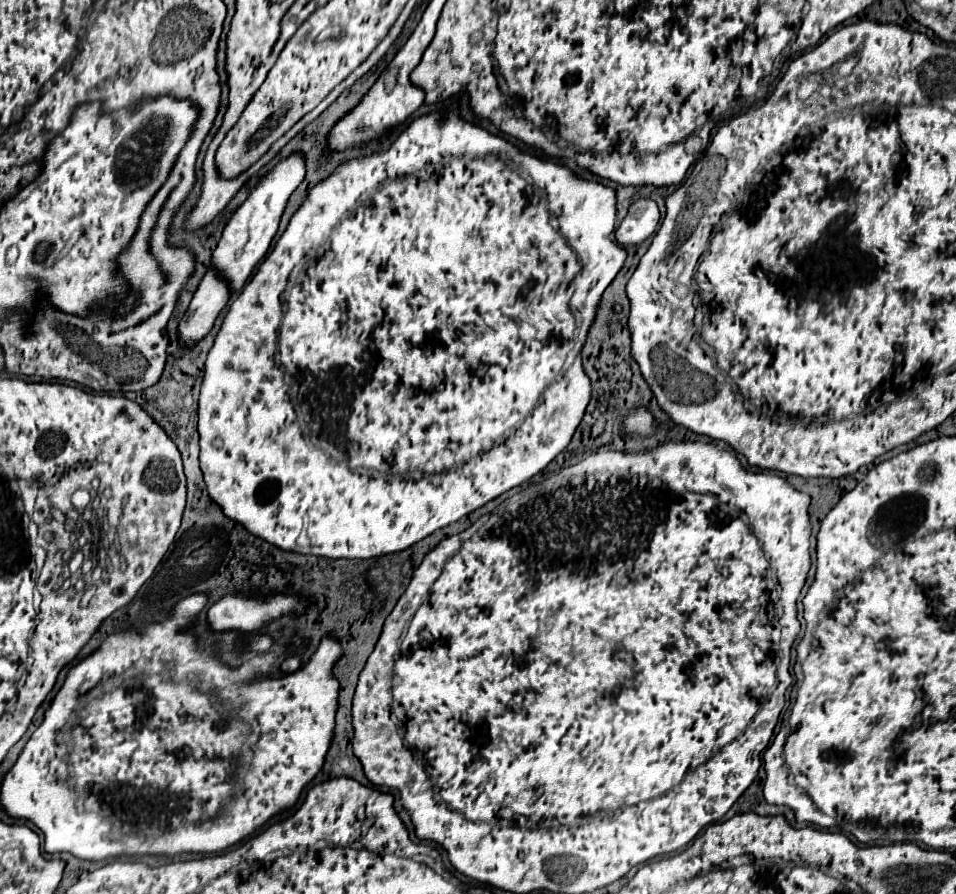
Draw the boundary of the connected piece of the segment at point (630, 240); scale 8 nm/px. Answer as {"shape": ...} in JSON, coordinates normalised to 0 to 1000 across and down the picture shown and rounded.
{"shape":[[[668,221],[658,230],[656,242],[645,255],[645,271],[652,275],[671,273],[677,268],[689,251],[689,233],[681,221]]]}

